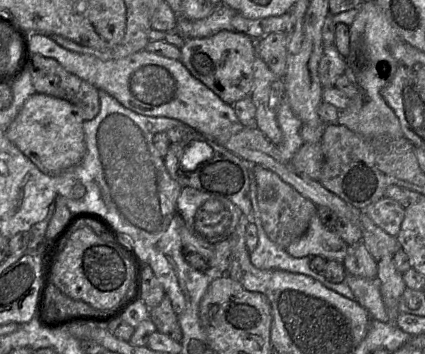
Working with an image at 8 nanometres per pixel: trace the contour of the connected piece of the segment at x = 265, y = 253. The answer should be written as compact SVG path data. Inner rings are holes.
M246 162L249 169L249 198L251 201L250 220L257 228L258 243L253 252L250 253L251 263L258 269L262 270L284 270L290 273L298 273L310 276L325 286L323 273L316 272L310 267L310 260L313 256L296 258L290 256L284 249L273 243L263 230L260 218L260 211L256 197L256 182L252 172L254 164Z

